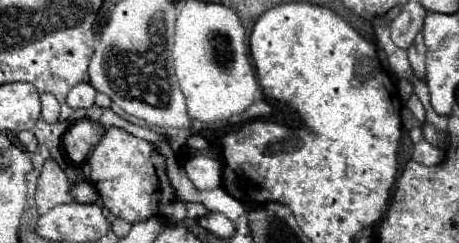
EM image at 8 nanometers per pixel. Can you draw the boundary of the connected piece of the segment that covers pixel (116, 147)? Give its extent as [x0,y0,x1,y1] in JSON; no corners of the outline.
[87,127,209,223]

